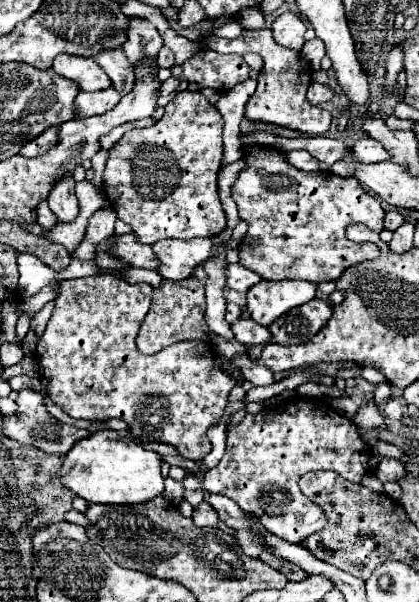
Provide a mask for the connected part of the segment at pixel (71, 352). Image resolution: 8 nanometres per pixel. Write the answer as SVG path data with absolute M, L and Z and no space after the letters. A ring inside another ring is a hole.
M102 274L102 276L92 276L92 278L76 278L76 280L66 280L62 282L60 286L60 296L56 298L56 308L52 312L52 318L44 330L44 334L40 336L38 340L38 346L36 346L36 354L34 358L38 360L40 364L40 372L42 376L50 378L50 384L48 384L48 394L50 398L72 418L82 418L82 420L108 420L108 418L120 418L124 420L126 424L130 424L130 434L136 436L136 440L140 442L164 442L164 444L172 444L180 456L188 458L188 460L202 460L210 450L212 450L212 444L208 442L208 436L206 432L210 430L210 426L218 424L222 412L226 410L226 404L228 404L228 394L230 390L236 386L236 382L226 376L224 372L216 370L212 364L214 364L214 350L210 348L210 344L204 344L204 342L176 342L172 346L168 346L166 350L162 352L156 352L156 354L142 354L138 348L136 348L136 336L138 336L138 330L148 314L148 308L150 308L150 292L152 292L152 286L150 284L128 284L120 278L114 278L110 274Z

